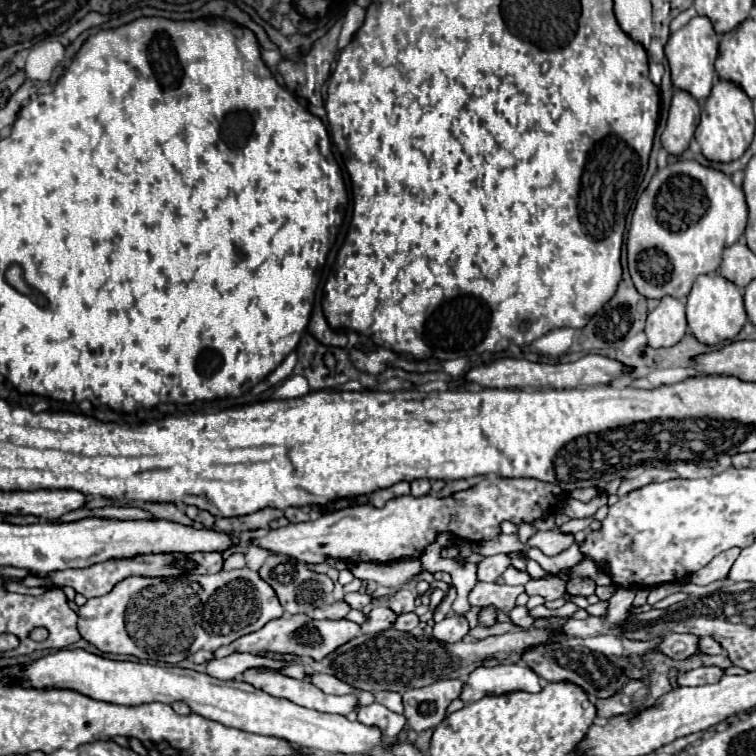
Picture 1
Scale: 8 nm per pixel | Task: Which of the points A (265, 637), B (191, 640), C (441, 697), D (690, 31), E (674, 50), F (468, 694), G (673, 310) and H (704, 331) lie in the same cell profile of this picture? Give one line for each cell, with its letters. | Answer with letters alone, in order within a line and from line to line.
A
B
C
D E
F
G
H

